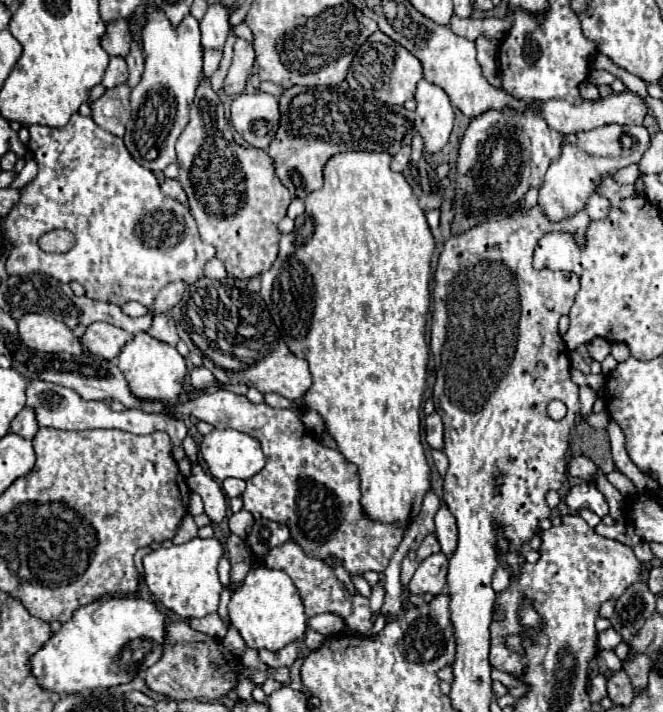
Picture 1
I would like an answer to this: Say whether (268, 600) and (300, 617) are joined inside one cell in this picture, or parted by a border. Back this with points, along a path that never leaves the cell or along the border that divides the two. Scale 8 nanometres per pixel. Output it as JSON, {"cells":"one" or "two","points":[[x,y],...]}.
{"cells":"one","points":[[286,603]]}

